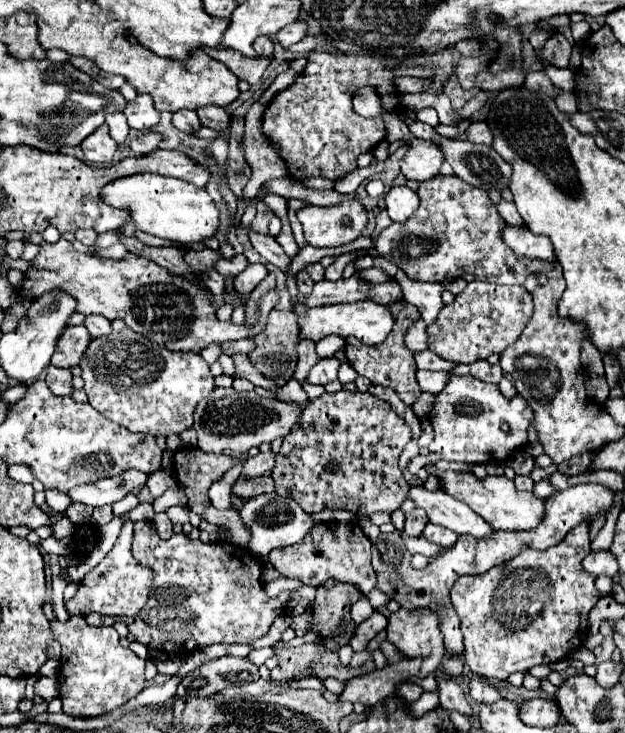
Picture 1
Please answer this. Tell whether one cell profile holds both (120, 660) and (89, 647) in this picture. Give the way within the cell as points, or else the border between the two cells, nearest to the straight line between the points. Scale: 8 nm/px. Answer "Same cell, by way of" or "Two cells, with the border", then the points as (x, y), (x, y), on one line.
Same cell, by way of (105, 647)

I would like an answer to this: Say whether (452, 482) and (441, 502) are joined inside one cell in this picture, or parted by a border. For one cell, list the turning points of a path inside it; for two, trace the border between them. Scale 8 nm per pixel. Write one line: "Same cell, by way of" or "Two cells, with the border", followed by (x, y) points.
Two cells, with the border (441, 489), (445, 490), (448, 495), (458, 499), (458, 501), (466, 503), (468, 507), (472, 508), (472, 511), (483, 517), (495, 530)

